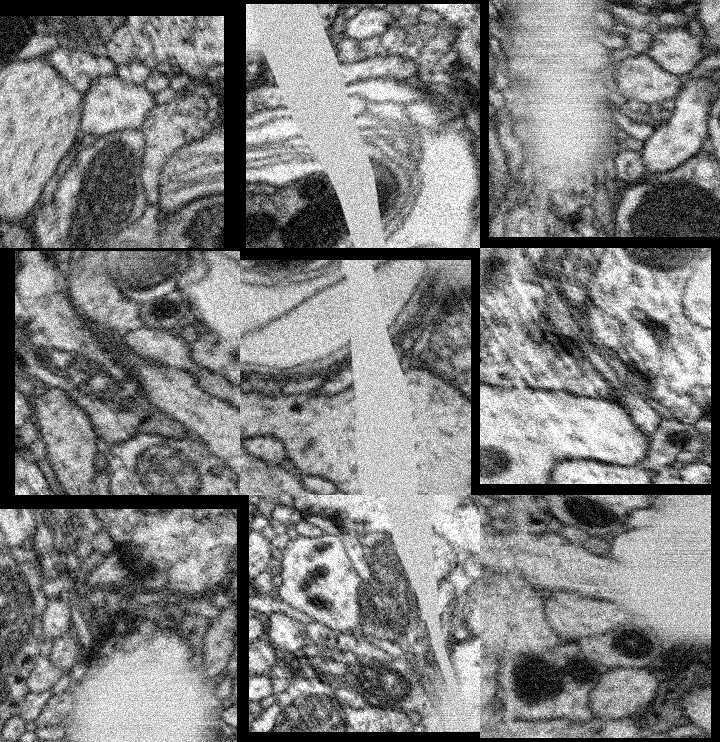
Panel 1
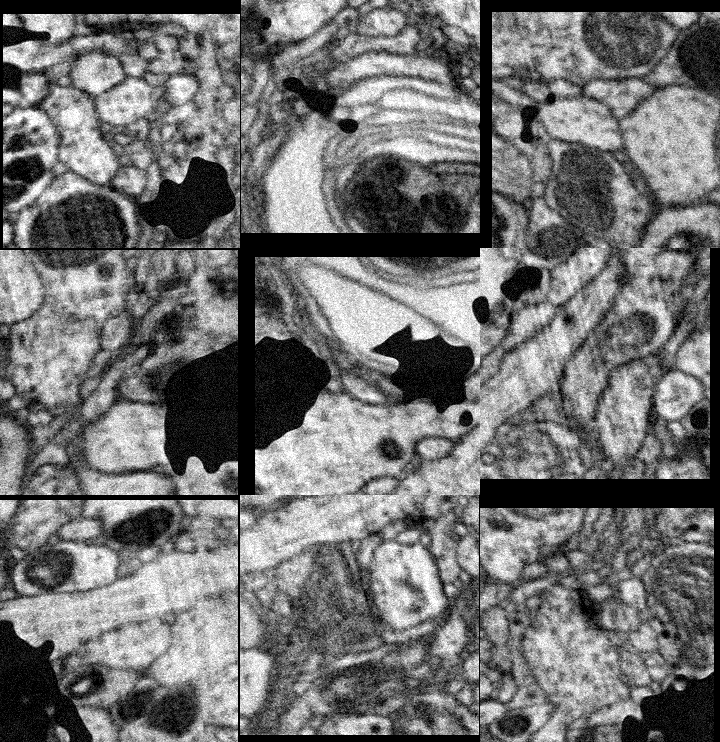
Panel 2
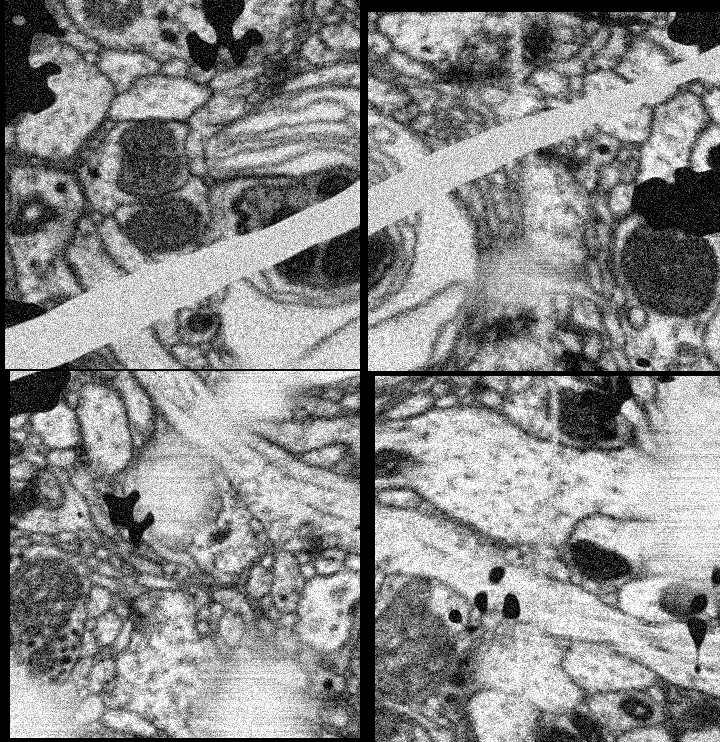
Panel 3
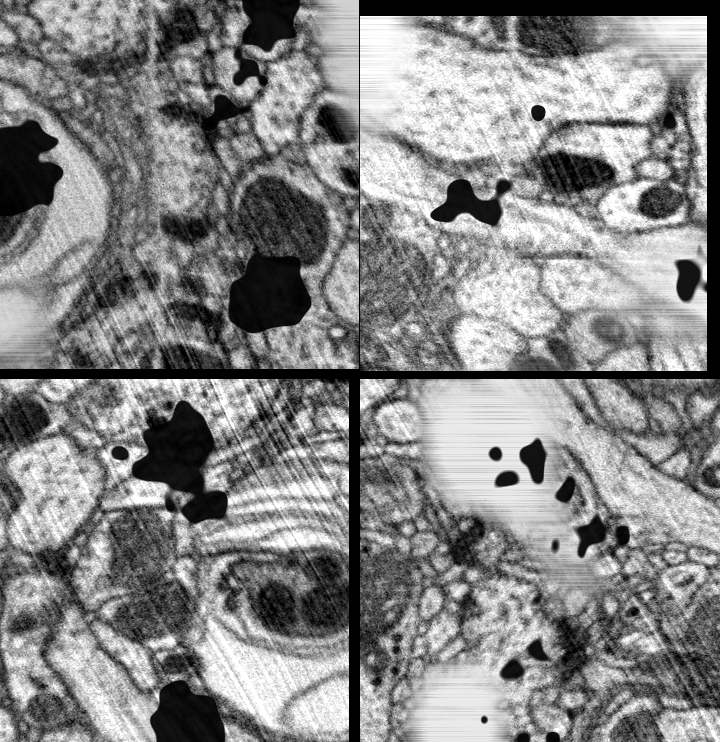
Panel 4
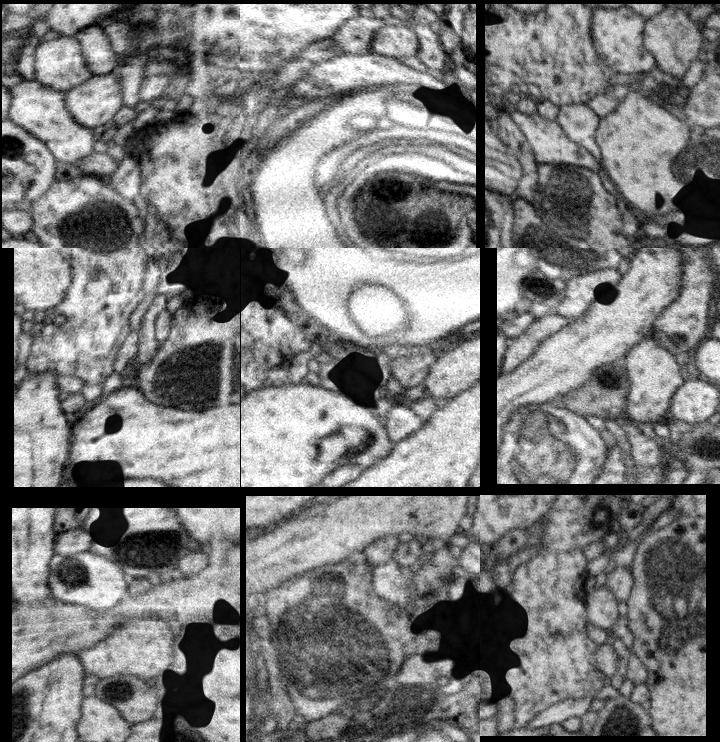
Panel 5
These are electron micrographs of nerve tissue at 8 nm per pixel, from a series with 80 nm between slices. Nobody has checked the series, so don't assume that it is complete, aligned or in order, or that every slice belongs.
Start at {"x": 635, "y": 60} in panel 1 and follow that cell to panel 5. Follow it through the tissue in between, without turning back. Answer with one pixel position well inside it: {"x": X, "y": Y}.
{"x": 90, "y": 105}

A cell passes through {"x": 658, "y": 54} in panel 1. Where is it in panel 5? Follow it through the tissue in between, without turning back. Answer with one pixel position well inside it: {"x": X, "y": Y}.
{"x": 57, "y": 65}

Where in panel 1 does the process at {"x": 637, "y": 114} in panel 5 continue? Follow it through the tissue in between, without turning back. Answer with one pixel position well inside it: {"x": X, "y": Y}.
{"x": 27, "y": 126}

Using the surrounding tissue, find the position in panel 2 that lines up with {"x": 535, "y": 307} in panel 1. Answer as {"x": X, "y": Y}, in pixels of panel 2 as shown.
{"x": 183, "y": 318}

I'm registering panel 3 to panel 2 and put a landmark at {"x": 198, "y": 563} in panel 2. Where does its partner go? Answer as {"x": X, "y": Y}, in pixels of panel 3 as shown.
{"x": 541, "y": 589}

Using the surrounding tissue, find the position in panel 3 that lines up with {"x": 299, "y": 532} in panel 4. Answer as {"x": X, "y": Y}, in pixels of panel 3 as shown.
{"x": 316, "y": 155}

